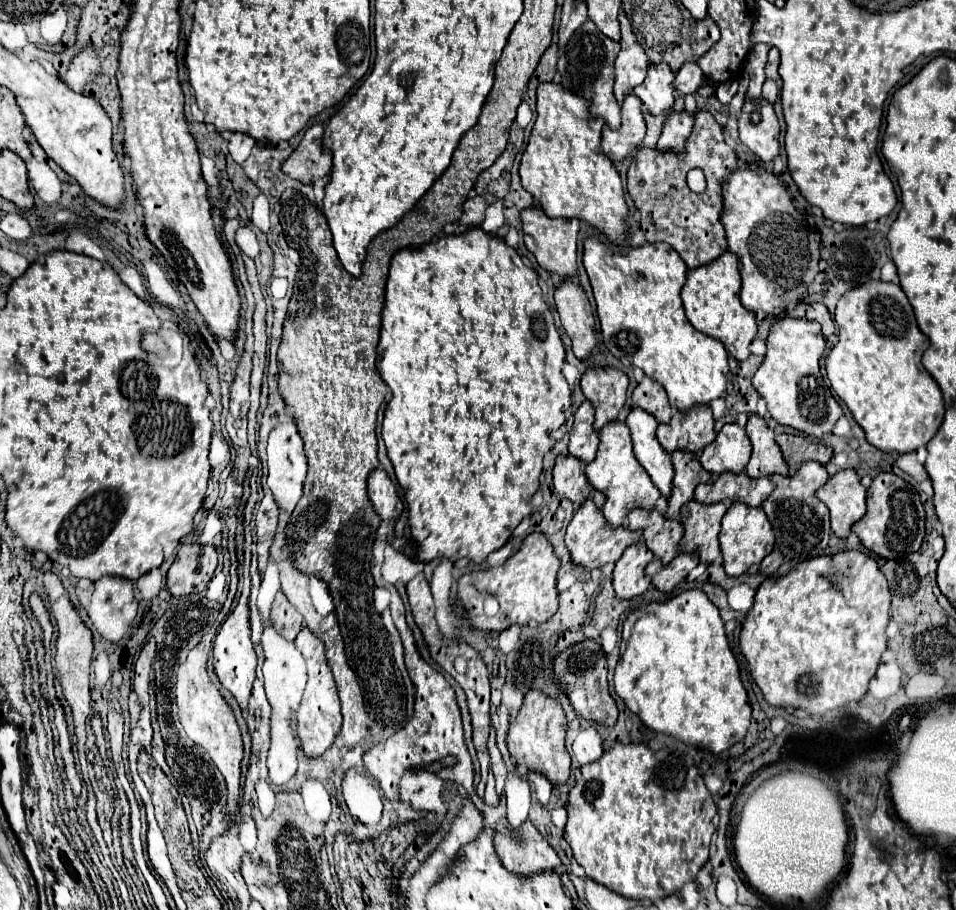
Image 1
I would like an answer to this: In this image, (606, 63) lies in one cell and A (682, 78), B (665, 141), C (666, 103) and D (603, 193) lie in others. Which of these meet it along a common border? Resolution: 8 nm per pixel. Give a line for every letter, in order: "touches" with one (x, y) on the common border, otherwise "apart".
A: apart
B: apart
C: apart
D: touches (582, 98)

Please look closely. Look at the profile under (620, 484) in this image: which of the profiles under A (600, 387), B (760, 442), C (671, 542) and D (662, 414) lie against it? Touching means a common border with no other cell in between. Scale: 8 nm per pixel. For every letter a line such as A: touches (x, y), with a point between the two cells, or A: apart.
A: touches (606, 426)
B: apart
C: touches (637, 508)
D: apart

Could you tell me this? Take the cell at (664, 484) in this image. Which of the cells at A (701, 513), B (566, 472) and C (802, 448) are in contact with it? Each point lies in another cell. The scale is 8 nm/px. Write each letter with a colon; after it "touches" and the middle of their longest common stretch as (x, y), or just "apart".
A: apart
B: apart
C: apart

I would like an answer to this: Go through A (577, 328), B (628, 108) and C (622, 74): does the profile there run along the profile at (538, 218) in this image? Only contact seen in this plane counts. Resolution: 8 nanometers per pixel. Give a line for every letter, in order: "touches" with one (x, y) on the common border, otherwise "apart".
A: touches (569, 280)
B: apart
C: apart

